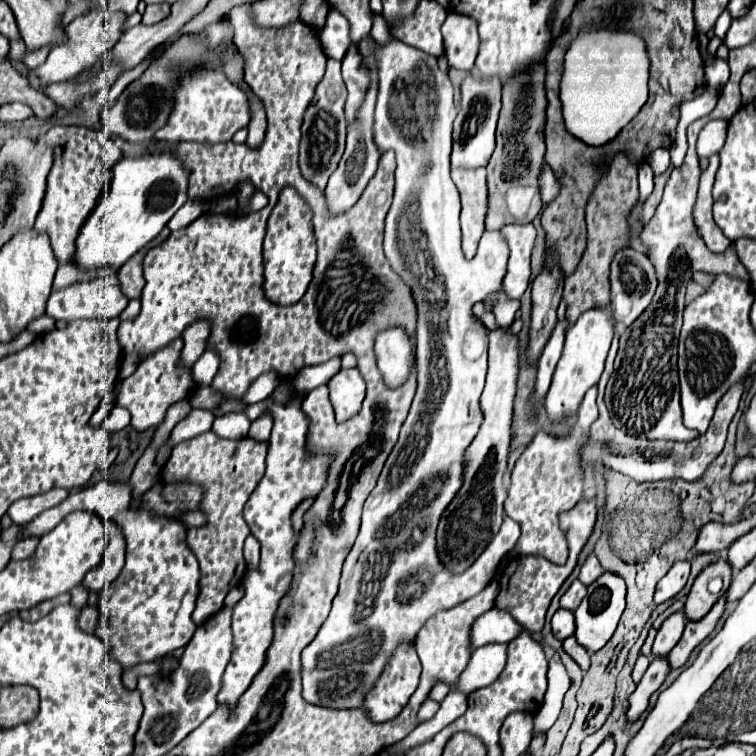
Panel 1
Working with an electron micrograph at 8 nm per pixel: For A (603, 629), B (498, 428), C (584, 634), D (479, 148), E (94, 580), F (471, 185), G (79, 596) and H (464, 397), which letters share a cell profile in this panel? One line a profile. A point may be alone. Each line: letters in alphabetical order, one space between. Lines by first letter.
A C
B
D
E
F
G
H

